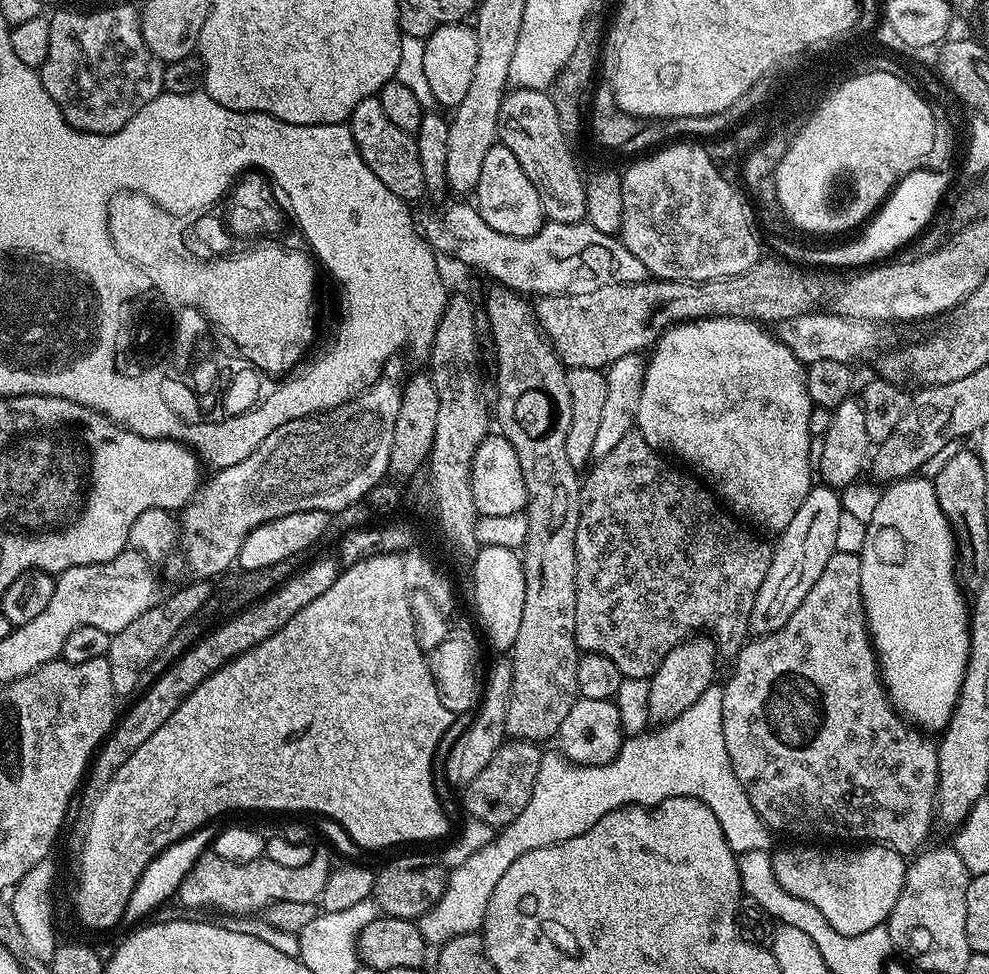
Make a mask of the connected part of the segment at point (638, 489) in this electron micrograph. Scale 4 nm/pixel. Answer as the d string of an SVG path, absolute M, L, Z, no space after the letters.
M633 430L626 434L626 438L622 438L622 442L618 442L618 446L614 446L614 450L610 450L610 454L606 454L606 458L596 460L591 465L587 473L589 476L583 477L580 489L580 517L576 531L576 646L581 653L597 652L610 658L610 662L614 662L614 666L618 666L621 674L629 680L648 680L658 666L662 666L662 658L666 658L674 646L693 634L707 633L715 640L721 657L735 658L749 639L750 610L754 610L754 598L758 598L758 589L762 587L766 570L770 570L772 561L771 543L759 540L755 531L749 530L735 515L725 511L717 497L695 475L679 467L671 468L667 462L661 453L648 445L639 430Z

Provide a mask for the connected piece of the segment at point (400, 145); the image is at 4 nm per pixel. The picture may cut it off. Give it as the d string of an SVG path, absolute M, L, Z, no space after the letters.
M379 95L362 98L362 102L354 106L347 126L354 134L354 142L362 154L362 162L366 162L370 170L374 170L378 182L382 182L386 190L405 202L413 202L412 200L420 200L426 196L422 162L418 158L418 146L413 133L398 130L398 126L394 126L394 122L386 118Z

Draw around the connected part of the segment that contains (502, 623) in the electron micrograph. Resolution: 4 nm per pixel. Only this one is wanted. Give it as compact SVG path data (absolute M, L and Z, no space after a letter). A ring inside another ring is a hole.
M486 546L475 553L470 567L472 567L472 600L476 603L476 612L480 615L481 626L484 627L483 639L488 639L500 651L497 653L507 653L514 646L514 638L518 638L518 629L522 627L522 606L526 602L526 578L521 553L506 546Z

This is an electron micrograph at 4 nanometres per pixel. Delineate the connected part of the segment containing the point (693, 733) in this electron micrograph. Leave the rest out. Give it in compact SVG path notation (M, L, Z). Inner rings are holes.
M723 687L708 688L706 694L702 694L702 698L694 702L694 706L690 706L690 710L686 710L670 723L638 736L627 737L624 745L620 747L620 753L608 764L574 764L559 750L545 751L540 758L534 794L530 802L526 802L522 814L518 814L518 818L514 818L514 822L510 822L505 828L499 829L493 835L492 841L482 846L482 850L478 850L478 854L470 854L470 858L466 858L462 866L448 872L448 885L442 898L418 921L425 941L429 945L439 946L455 936L479 933L484 927L486 906L490 906L490 894L494 894L494 886L498 886L502 874L510 870L510 865L515 860L522 858L522 854L530 854L530 850L538 850L542 846L566 842L578 834L586 834L586 830L590 830L594 822L606 818L606 814L619 808L655 806L671 796L698 798L703 804L710 806L710 810L714 810L714 818L718 818L722 834L726 834L726 842L732 852L768 852L773 847L773 833L762 822L762 818L758 818L754 806L750 806L750 798L746 798L746 790L742 790L742 782L738 782L730 758L726 754L726 738L722 738L723 693Z

